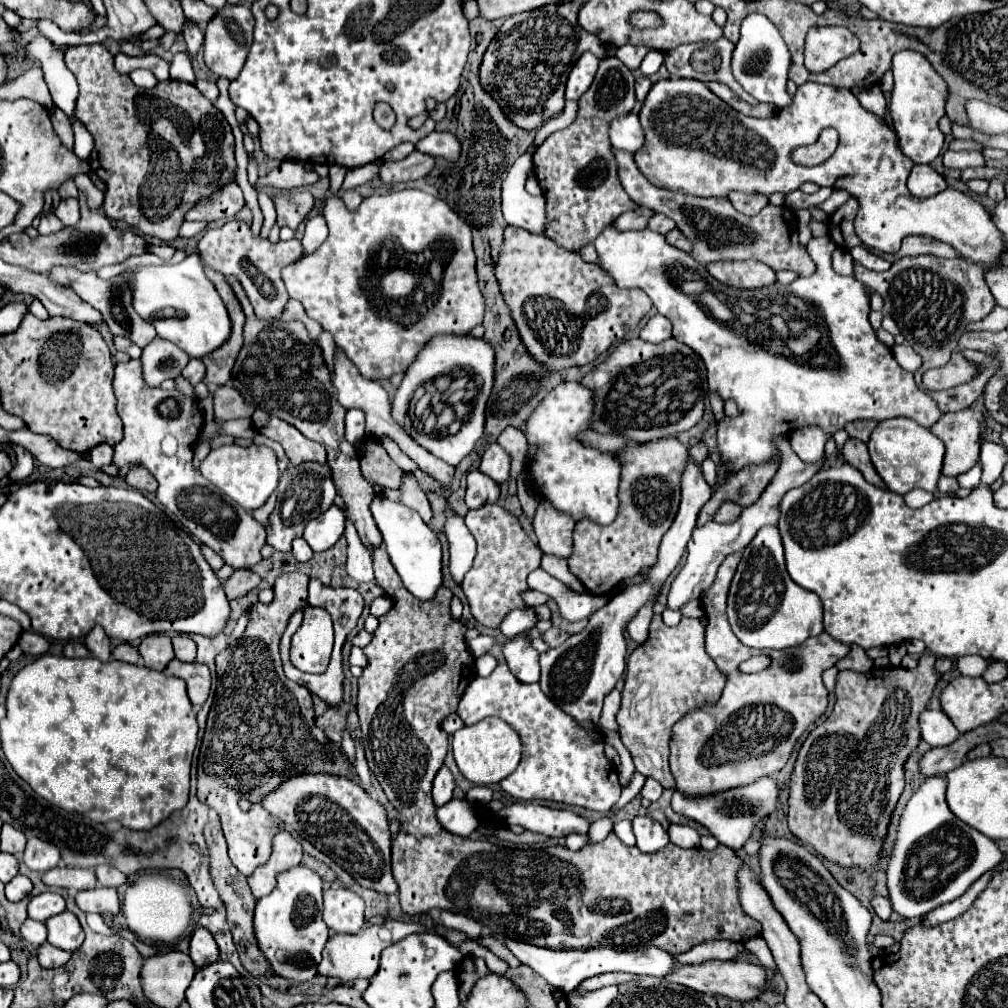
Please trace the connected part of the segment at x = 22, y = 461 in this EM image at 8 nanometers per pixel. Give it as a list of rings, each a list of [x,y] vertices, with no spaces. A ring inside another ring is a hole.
[[[11,443],[11,447],[13,447],[15,455],[17,455],[17,463],[15,463],[13,471],[8,476],[9,481],[15,483],[15,481],[23,481],[23,479],[27,479],[31,475],[31,471],[33,471],[33,455],[29,455],[29,451],[25,451],[25,447],[15,447],[13,443]]]

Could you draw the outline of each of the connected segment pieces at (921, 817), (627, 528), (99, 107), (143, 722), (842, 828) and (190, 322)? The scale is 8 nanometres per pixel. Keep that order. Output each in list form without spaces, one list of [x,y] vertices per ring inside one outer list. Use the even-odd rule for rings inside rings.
[[[929,777],[909,799],[887,867],[889,901],[907,919],[923,917],[943,903],[961,897],[975,879],[1005,859],[999,847],[983,833],[959,821],[945,801],[945,777]]]
[[[659,439],[641,445],[631,445],[619,455],[623,463],[619,487],[619,515],[611,525],[597,525],[587,519],[579,521],[573,531],[573,555],[567,561],[569,569],[581,583],[597,595],[605,595],[621,581],[649,569],[657,559],[659,541],[669,529],[681,497],[681,475],[687,467],[689,451],[675,439]]]
[[[99,43],[69,47],[65,63],[79,83],[75,107],[77,119],[81,119],[95,137],[89,165],[91,171],[95,171],[107,185],[103,203],[105,215],[109,219],[123,219],[143,235],[175,241],[189,209],[193,209],[203,197],[211,197],[213,193],[219,193],[221,187],[235,183],[235,139],[227,119],[191,83],[167,79],[159,81],[149,91],[141,91],[129,75],[115,71],[113,55]]]
[[[43,655],[37,661],[25,665],[11,681],[9,693],[7,693],[7,717],[1,721],[1,741],[3,741],[3,753],[9,759],[11,767],[17,771],[17,775],[27,781],[37,795],[47,799],[51,805],[61,807],[69,813],[81,813],[97,823],[107,821],[119,821],[127,829],[153,829],[157,823],[165,821],[173,811],[185,807],[187,795],[189,795],[189,771],[193,761],[193,751],[197,747],[197,715],[193,711],[193,705],[187,697],[187,687],[183,679],[177,679],[167,673],[159,673],[141,665],[131,665],[125,661],[109,661],[101,663],[95,657],[85,659],[69,659],[69,657],[57,657],[57,655]]]
[[[927,653],[919,657],[919,665],[911,671],[903,667],[871,669],[867,673],[839,671],[835,685],[837,703],[831,715],[803,741],[789,781],[789,829],[801,839],[801,843],[811,845],[825,859],[841,867],[859,867],[867,875],[877,871],[893,809],[905,789],[907,757],[921,741],[919,715],[927,709],[939,681],[939,673],[933,669],[933,663],[935,657]]]
[[[189,255],[177,265],[137,265],[127,269],[123,277],[141,319],[155,325],[159,337],[169,339],[189,357],[203,357],[229,337],[231,321],[227,309],[213,283],[205,277],[199,255]]]

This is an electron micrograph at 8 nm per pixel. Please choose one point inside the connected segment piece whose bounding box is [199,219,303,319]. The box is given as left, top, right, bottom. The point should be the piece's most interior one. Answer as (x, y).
(230, 249)

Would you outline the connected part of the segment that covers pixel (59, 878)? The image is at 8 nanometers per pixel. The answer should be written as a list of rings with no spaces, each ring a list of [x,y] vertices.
[[[55,867],[43,873],[43,881],[49,887],[65,887],[65,889],[93,889],[97,887],[97,877],[93,869],[69,869]]]

